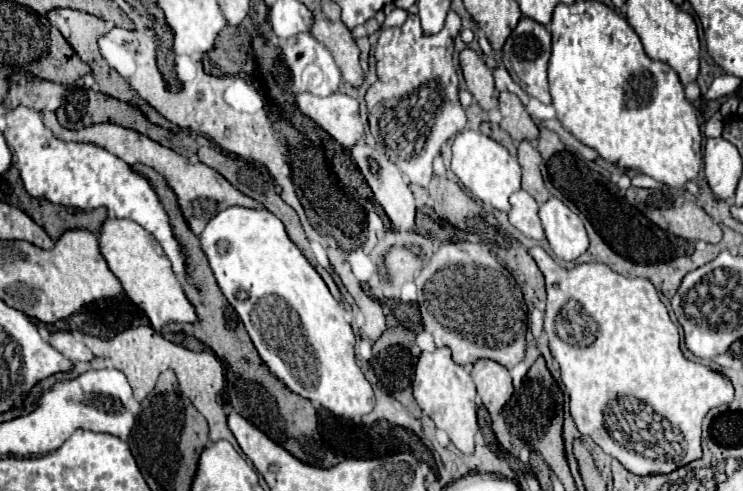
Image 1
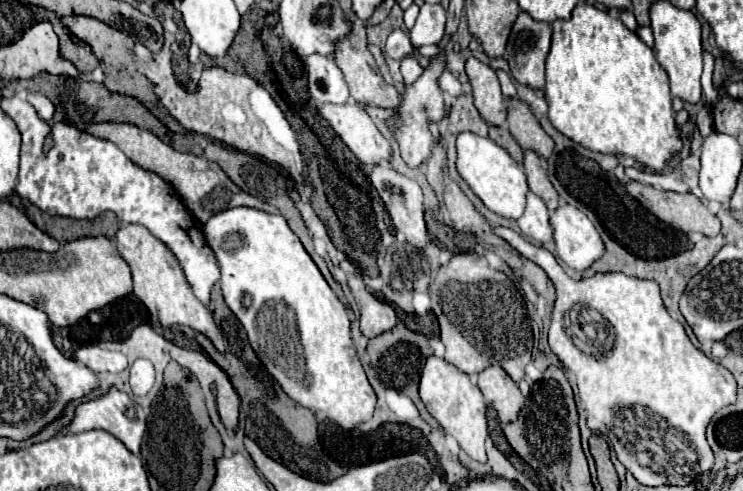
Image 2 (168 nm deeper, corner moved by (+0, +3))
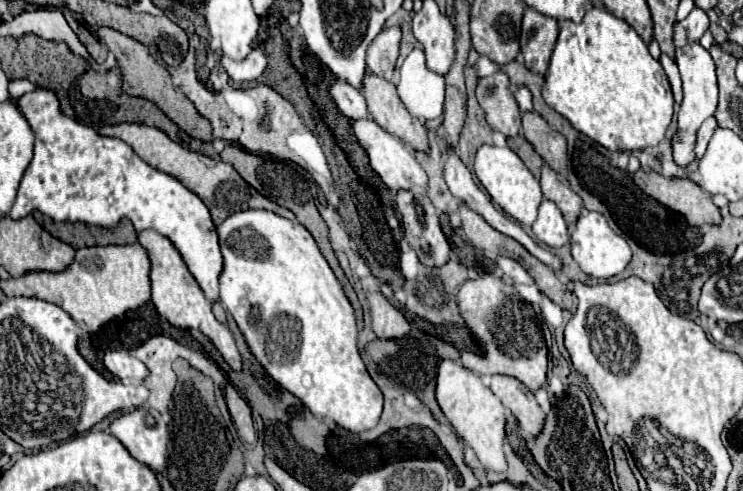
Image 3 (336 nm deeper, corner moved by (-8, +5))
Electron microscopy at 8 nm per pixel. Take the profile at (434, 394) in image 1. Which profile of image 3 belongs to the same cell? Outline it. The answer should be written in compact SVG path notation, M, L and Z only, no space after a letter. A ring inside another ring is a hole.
M444 359L436 375L436 399L446 419L458 431L460 439L474 449L480 463L492 471L506 471L506 459L502 451L502 443L506 439L504 433L506 411L500 399L482 383L480 375L472 373L470 369L462 367L456 361Z

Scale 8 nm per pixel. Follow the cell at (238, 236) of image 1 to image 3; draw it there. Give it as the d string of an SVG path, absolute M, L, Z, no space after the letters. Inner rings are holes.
M248 209L232 213L220 223L218 237L224 255L224 269L220 275L222 305L226 305L236 319L250 351L268 375L294 393L316 417L330 417L352 433L372 429L382 415L382 391L368 375L358 353L354 309L306 227L272 211Z

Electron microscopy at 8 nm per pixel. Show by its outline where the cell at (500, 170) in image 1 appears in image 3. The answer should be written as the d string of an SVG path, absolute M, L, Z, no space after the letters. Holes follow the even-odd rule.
M482 145L476 151L474 173L480 183L490 193L492 201L498 203L510 217L518 219L524 225L532 225L538 215L538 205L542 201L542 191L538 179L528 171L522 159L510 147L496 147L496 145Z

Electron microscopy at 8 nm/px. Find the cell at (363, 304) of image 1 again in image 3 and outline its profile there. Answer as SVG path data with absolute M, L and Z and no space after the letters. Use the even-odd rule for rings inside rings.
M366 293L370 303L372 329L380 339L398 339L410 331L410 323L406 317L382 295L382 293Z

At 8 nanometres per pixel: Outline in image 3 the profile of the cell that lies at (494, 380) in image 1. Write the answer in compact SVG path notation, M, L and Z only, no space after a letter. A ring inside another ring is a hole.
M494 375L490 381L490 389L518 419L522 437L536 437L540 433L544 425L544 411L536 403L532 391L524 387L524 383L508 375Z

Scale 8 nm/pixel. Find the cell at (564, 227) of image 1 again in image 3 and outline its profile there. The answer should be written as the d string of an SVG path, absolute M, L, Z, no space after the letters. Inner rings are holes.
M582 209L578 221L572 227L570 247L572 247L572 257L580 265L580 269L586 275L598 277L598 279L608 279L612 275L622 273L624 267L628 265L630 257L632 257L632 251L628 247L628 243L610 229L604 215L596 213L596 211L588 211L588 209Z

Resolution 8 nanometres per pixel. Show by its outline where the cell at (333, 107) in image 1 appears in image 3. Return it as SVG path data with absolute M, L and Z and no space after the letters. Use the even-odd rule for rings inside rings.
M356 119L352 121L352 131L358 139L358 143L364 147L364 151L370 157L370 167L380 175L380 179L384 181L384 185L388 185L388 189L412 189L412 187L426 187L426 173L420 167L420 163L414 159L412 151L408 151L408 147L396 139L392 133L384 131L384 127L380 127L374 119Z

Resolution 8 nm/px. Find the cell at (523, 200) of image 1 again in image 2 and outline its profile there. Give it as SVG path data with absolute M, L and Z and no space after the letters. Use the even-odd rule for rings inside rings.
M532 191L528 193L528 203L526 203L526 211L524 215L518 219L518 227L520 231L538 241L538 243L546 243L552 239L552 227L550 227L550 215L548 209L544 205L544 201L540 197L536 197Z

